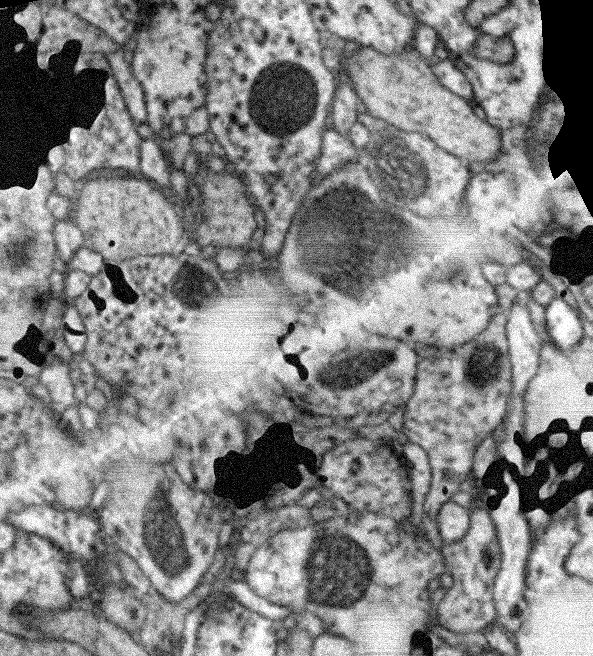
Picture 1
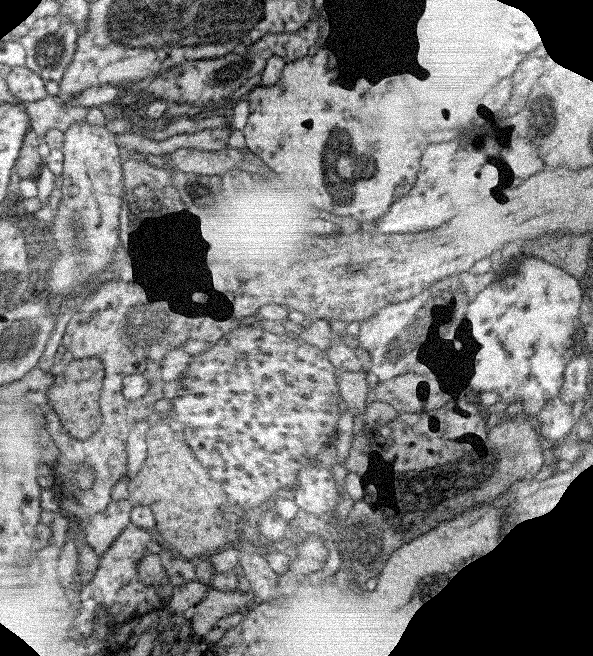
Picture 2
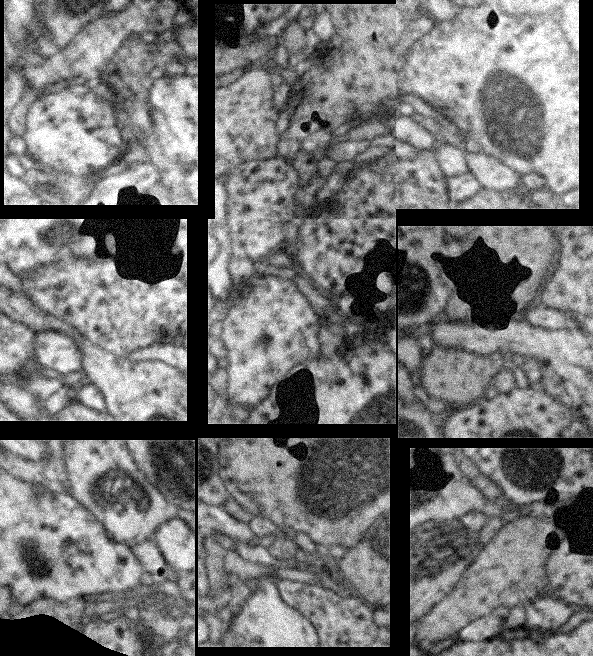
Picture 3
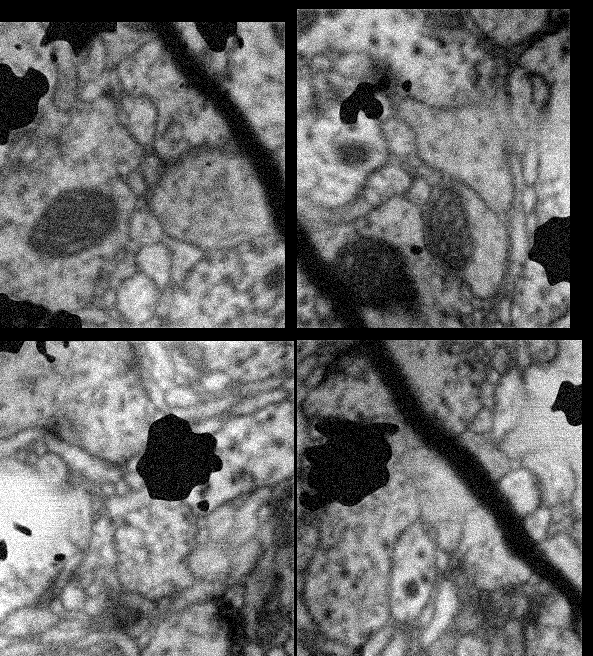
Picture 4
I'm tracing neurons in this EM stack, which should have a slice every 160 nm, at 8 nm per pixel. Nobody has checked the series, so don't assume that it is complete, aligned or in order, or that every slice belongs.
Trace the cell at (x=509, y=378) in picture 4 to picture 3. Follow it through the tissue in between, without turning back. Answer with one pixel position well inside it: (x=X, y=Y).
(x=217, y=519)

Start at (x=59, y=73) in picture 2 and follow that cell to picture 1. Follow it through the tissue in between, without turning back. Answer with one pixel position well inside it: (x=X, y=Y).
(x=591, y=355)

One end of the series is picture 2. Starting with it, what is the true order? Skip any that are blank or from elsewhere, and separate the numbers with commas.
2, 1, 3, 4

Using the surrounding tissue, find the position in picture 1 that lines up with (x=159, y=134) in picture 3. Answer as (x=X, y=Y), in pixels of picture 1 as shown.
(x=206, y=582)

